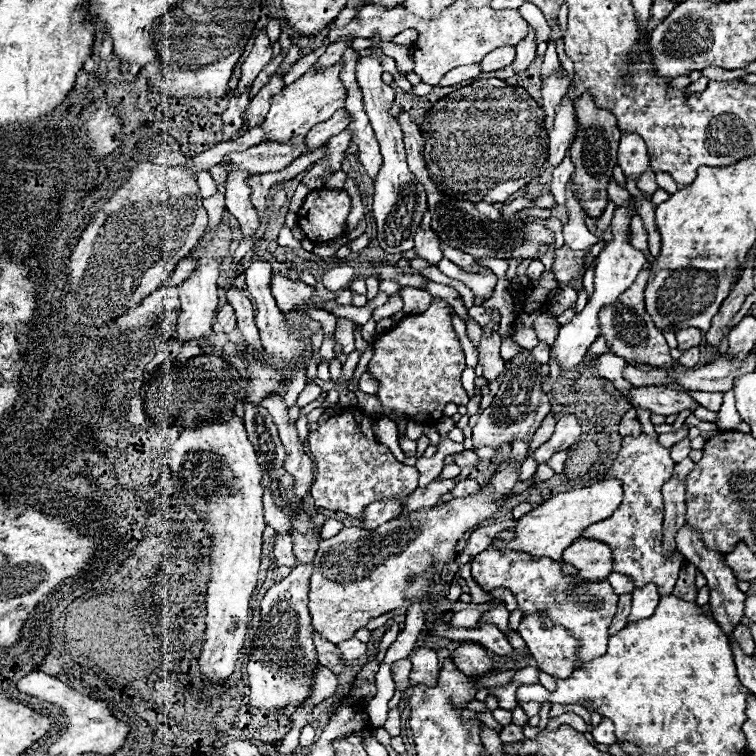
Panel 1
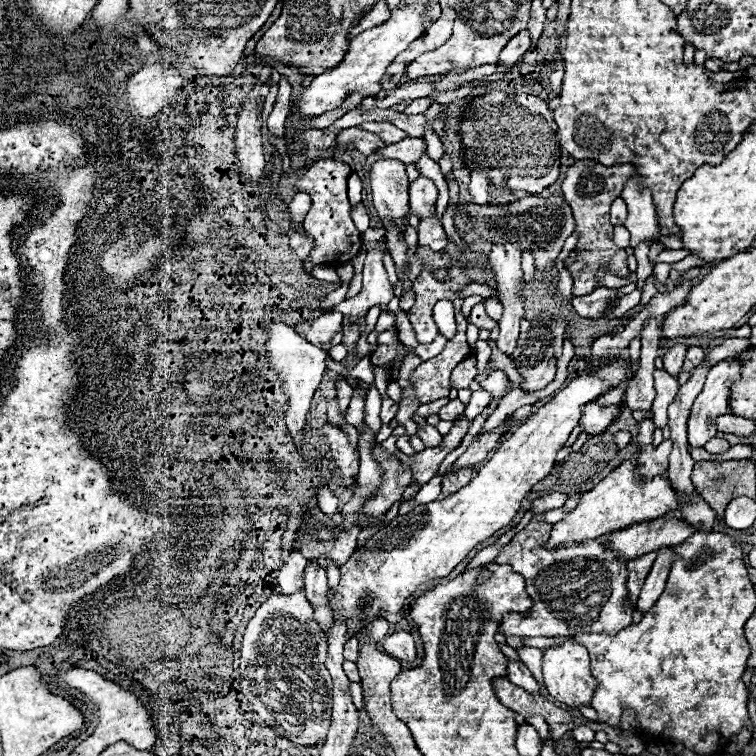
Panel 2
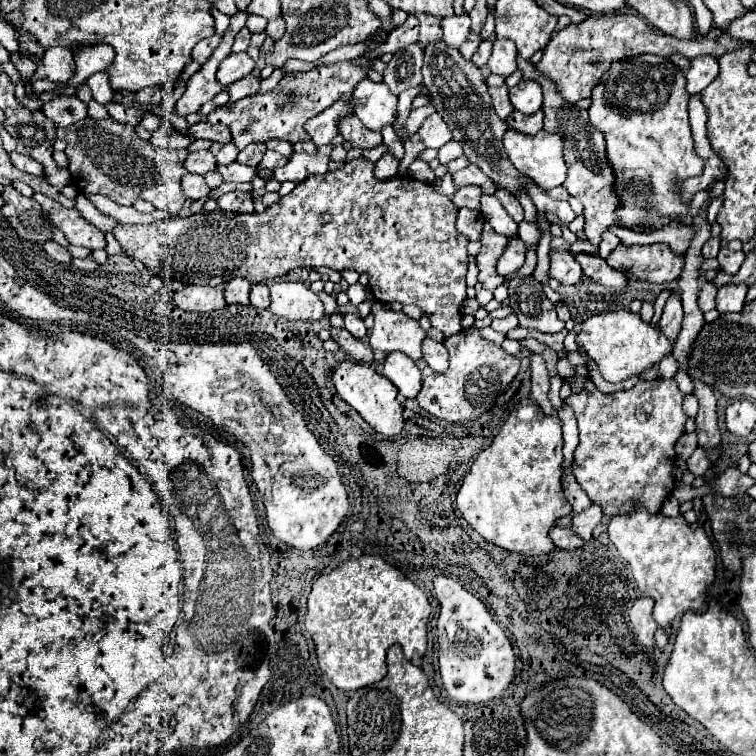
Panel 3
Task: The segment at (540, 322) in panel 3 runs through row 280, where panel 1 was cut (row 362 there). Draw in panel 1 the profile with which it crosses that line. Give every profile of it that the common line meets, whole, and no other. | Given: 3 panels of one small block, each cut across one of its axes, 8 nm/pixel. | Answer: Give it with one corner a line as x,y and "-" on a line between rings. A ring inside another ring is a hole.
520,352
510,360
510,368
504,374
504,380
500,384
498,394
494,396
492,404
480,414
472,440
474,446
502,446
512,440
526,440
530,442
534,432
540,428
542,420
550,412
550,400
542,392
542,376
540,376
540,364
534,360
530,352

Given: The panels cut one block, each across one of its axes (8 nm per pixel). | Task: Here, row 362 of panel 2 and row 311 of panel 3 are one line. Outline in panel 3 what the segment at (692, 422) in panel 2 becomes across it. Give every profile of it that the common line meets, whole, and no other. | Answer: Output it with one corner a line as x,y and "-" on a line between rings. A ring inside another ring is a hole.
744,284
722,286
716,294
716,310
720,314
740,312
744,308
744,302
746,302
746,292
748,292
748,288

